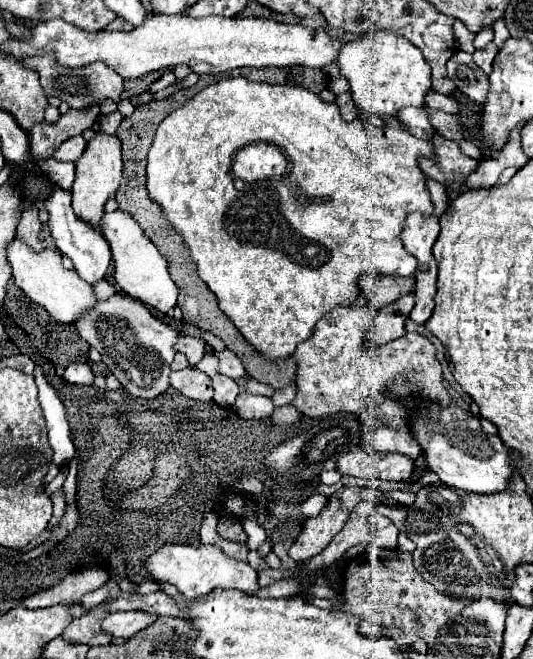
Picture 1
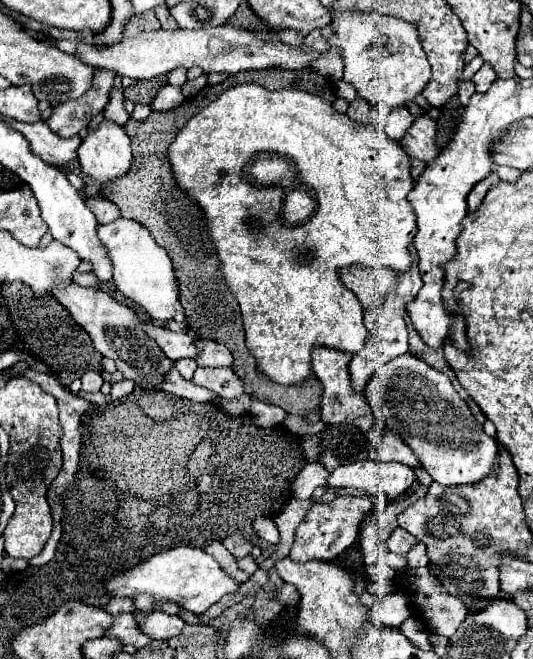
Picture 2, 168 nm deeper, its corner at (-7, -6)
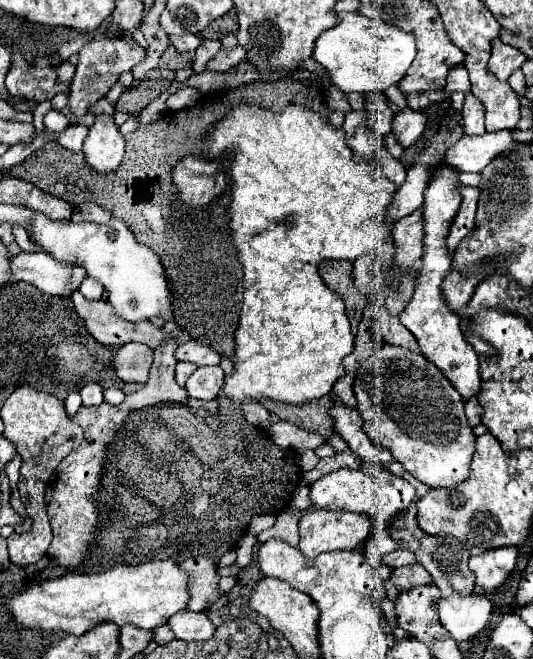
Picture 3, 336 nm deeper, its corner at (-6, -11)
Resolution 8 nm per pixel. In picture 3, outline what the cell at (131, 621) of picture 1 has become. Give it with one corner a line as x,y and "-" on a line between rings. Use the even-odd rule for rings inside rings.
191,611
173,615
169,619
169,627
175,639
181,641
203,641
203,639
211,639
215,633
215,627
211,625
205,613
191,613

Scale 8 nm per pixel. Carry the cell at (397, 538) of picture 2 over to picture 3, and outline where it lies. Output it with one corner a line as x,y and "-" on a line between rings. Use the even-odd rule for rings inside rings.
395,549
393,553
383,557
383,565
387,567
401,567
401,565
411,565
415,563
415,555
409,549

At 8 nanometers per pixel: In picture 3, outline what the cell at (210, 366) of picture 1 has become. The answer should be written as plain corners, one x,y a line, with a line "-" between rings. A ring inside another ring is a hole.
219,365
215,367
197,367
197,371
187,379
185,389
191,397
211,401
223,389
225,373

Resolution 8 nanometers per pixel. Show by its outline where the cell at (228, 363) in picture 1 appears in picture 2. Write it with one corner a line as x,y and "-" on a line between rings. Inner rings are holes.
196,340
196,346
200,354
196,354
196,364
198,366
232,366
234,358
230,350
214,340

